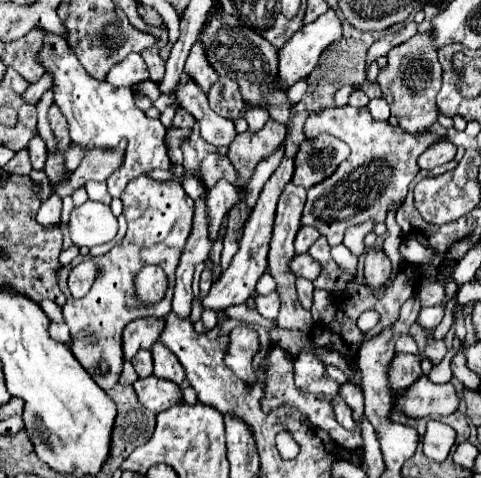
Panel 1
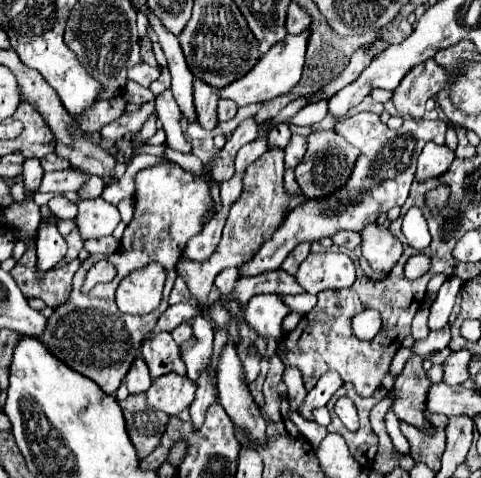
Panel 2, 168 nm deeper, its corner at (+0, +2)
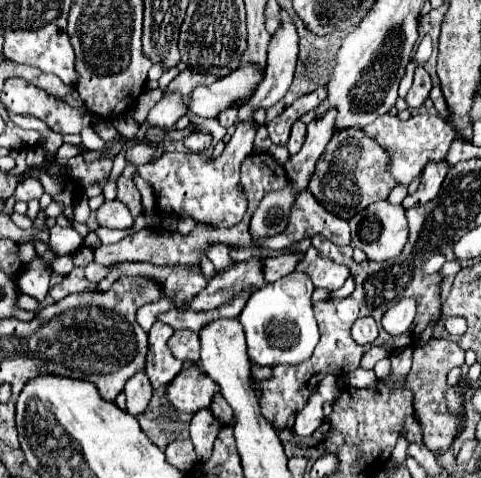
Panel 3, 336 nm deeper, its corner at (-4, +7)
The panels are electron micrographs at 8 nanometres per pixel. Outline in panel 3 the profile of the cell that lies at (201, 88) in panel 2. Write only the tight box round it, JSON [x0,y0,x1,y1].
[184,131,212,153]

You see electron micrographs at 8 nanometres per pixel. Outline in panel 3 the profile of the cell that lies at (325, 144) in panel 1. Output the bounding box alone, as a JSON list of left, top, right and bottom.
[308,127,396,219]

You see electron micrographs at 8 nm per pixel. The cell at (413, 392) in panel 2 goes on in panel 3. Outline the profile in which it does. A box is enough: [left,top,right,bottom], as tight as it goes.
[404,339,464,453]

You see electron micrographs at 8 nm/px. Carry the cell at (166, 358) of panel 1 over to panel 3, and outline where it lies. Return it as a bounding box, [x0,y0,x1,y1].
[146,323,184,387]

